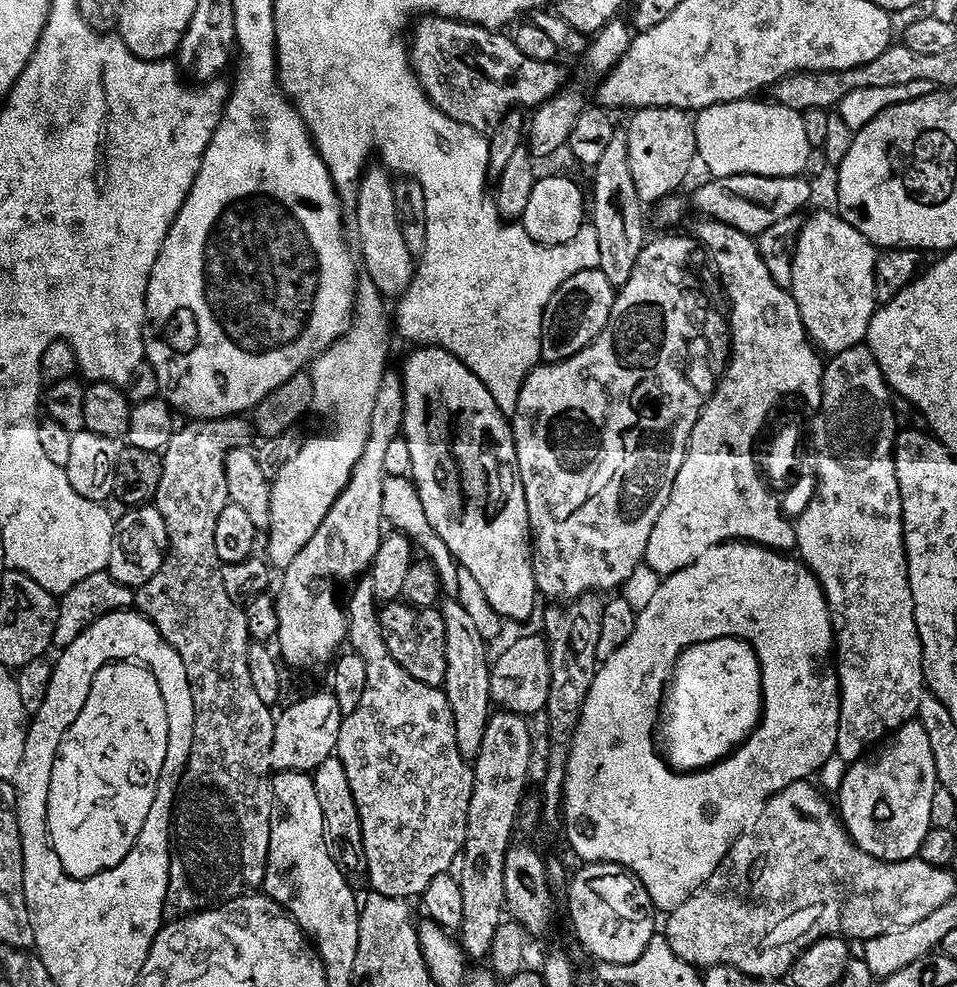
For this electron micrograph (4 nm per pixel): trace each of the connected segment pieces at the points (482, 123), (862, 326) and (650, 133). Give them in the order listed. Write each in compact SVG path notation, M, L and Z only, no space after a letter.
M428 14L415 21L412 40L410 36L412 69L430 102L442 114L454 118L454 122L481 134L491 134L498 122L517 106L535 110L553 100L565 87L559 63L526 58L515 39L504 35L508 34L497 34L466 20L446 20Z
M820 212L817 216L809 215L805 219L804 228L800 231L796 243L796 257L792 263L794 278L790 289L802 314L808 339L824 354L835 354L861 347L867 341L868 327L878 307L876 299L878 249L859 230L844 221L843 216L832 212Z
M642 108L635 113L632 125L626 128L628 133L628 145L630 146L630 174L634 174L634 186L638 186L638 198L646 206L659 205L660 201L667 200L668 197L677 195L681 191L680 187L684 184L684 179L692 172L692 167L697 167L698 153L696 151L696 126L693 117L682 111L681 108Z

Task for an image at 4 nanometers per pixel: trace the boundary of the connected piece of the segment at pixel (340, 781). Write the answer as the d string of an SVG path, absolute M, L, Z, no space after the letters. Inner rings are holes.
M339 758L327 760L316 768L312 781L314 790L318 790L318 806L322 806L324 837L330 850L330 858L334 858L338 870L342 870L342 874L348 879L349 886L360 890L360 887L365 887L366 884L368 864L364 860L364 839L358 806L350 790L350 780L346 778L346 768L342 766Z

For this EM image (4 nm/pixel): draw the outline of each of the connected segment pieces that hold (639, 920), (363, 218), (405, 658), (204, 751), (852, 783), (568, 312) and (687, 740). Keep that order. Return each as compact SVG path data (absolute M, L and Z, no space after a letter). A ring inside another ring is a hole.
M589 864L581 867L581 872L571 880L568 888L568 912L572 915L572 928L584 948L592 956L597 956L600 964L629 964L638 962L646 954L646 946L658 935L656 916L658 909L650 894L631 874L622 874L619 864Z
M372 166L360 179L360 189L356 191L356 232L360 235L360 252L364 255L362 268L367 279L374 282L380 295L385 298L404 296L411 286L417 265L406 246L402 226L398 218L398 206L394 202L394 176L383 166ZM376 167L376 168L375 168Z
M407 602L385 603L380 612L380 624L383 626L382 638L398 666L406 670L418 682L431 688L443 689L446 678L446 622L443 611L436 608L413 608Z
M225 418L222 420L196 420L188 422L181 432L173 431L168 441L168 447L164 449L164 465L162 466L162 482L158 482L158 490L154 507L162 514L166 522L168 531L168 557L164 559L162 570L146 582L146 586L135 589L134 604L138 609L139 615L157 628L162 634L162 638L173 652L177 652L186 666L186 674L190 682L190 703L194 713L192 717L192 753L188 756L188 765L184 767L184 777L180 783L180 791L177 792L174 801L174 811L172 814L172 861L170 862L170 882L168 883L168 893L164 903L164 914L168 918L183 918L191 916L209 906L219 905L221 902L235 900L253 890L259 889L264 883L264 871L268 865L268 855L270 854L270 830L272 829L272 818L274 815L274 805L276 799L272 793L272 781L274 779L272 767L272 747L274 746L274 730L276 729L276 716L273 709L262 704L258 698L258 691L254 690L254 684L251 682L250 662L248 661L248 651L250 639L247 628L247 614L237 601L226 594L226 586L222 586L222 574L218 550L214 546L214 530L218 526L218 518L222 510L230 503L228 498L228 487L226 486L226 458L236 448L243 448L249 443L248 439L254 436L254 428L251 423L248 424L244 418Z
M919 719L903 724L897 732L892 733L883 748L884 753L877 760L861 758L847 769L848 773L840 784L838 815L847 828L848 835L866 854L886 862L914 860L920 855L920 847L922 842L926 842L926 834L933 828L930 806L934 803L934 794L938 787L934 750L930 746L929 736L926 735L926 726L922 726Z
M599 268L585 270L582 274L574 274L570 282L566 282L550 298L546 306L546 314L542 318L542 350L543 363L560 364L563 360L574 358L582 350L586 350L606 330L612 317L614 302L618 289L606 278Z
M728 632L728 636L708 636L708 640L692 640L692 644L684 644L684 648L676 652L672 668L668 668L668 680L664 680L664 688L660 688L660 704L656 704L656 724L652 724L652 752L656 752L656 760L660 760L664 768L672 771L672 776L708 776L708 772L716 772L716 768L732 764L736 756L744 756L744 752L752 748L752 740L764 732L764 724L768 724L768 688L764 688L764 660L760 660L756 640L736 636L736 632Z

